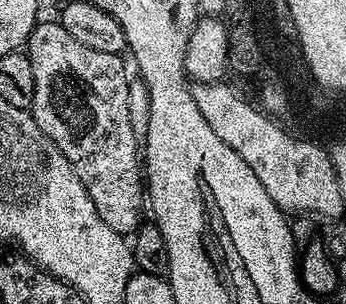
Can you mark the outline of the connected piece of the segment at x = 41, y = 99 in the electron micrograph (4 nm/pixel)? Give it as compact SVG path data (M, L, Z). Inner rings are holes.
M39 22L33 27L27 41L27 55L35 74L33 121L73 163L79 182L83 182L91 202L95 202L95 210L99 210L99 218L116 232L136 232L143 223L143 164L139 159L139 136L133 133L133 120L129 117L129 80L125 77L122 57L103 54L103 50L91 50L91 46L83 46L83 42L75 42L59 22Z

